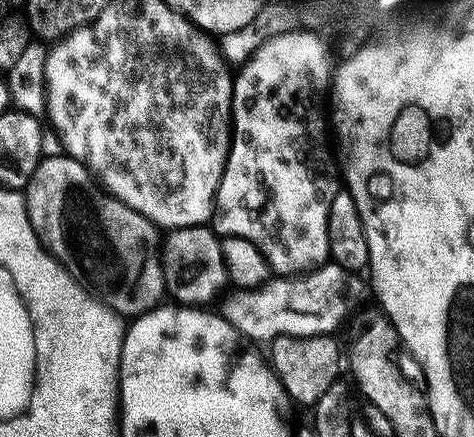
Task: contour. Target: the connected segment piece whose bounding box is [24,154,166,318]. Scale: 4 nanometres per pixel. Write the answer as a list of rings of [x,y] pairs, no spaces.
[[[48,154],[41,159],[28,179],[24,201],[28,207],[28,221],[34,226],[36,237],[51,252],[55,260],[79,280],[101,304],[111,308],[121,318],[135,318],[151,312],[165,299],[162,236],[157,225],[138,210],[123,204],[109,194],[94,179],[82,162],[67,154]]]

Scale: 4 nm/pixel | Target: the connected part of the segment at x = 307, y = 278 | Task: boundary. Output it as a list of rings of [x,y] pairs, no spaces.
[[[326,262],[299,277],[278,278],[270,286],[254,289],[237,289],[227,298],[222,316],[245,339],[252,342],[270,342],[276,336],[329,335],[341,324],[347,310],[346,279],[344,268]]]

